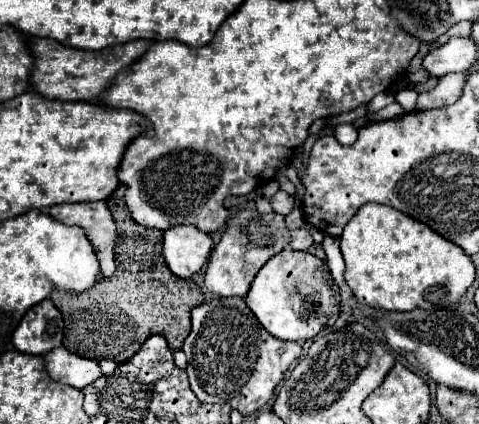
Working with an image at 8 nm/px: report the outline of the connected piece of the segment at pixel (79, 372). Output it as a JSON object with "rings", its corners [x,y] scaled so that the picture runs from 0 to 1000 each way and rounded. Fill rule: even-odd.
{"rings":[[[134,818],[100,828],[92,837],[92,866],[96,866],[96,880],[104,884],[104,894],[159,913],[159,917],[171,917],[175,908],[213,889],[200,851],[163,842],[146,828],[138,828]]]}

